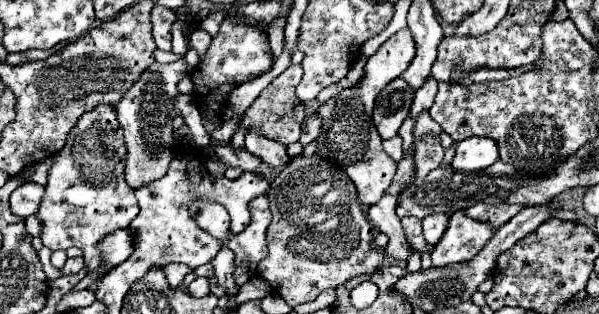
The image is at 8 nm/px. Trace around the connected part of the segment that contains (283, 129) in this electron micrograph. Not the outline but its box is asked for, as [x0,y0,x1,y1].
[242,64,304,146]

